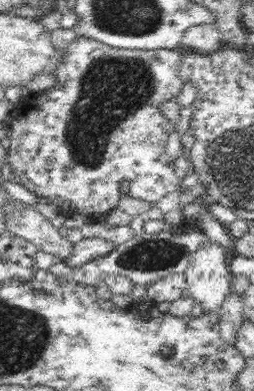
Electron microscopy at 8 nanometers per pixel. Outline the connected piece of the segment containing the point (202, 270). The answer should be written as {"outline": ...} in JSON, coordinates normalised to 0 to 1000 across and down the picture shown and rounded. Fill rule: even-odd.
{"outline":[[[811,609],[748,657],[748,670],[728,691],[736,742],[732,752],[752,757],[768,775],[811,790],[811,795],[858,798],[882,762],[902,752],[917,716],[906,698],[898,660],[882,657],[882,639],[858,619]]]}

